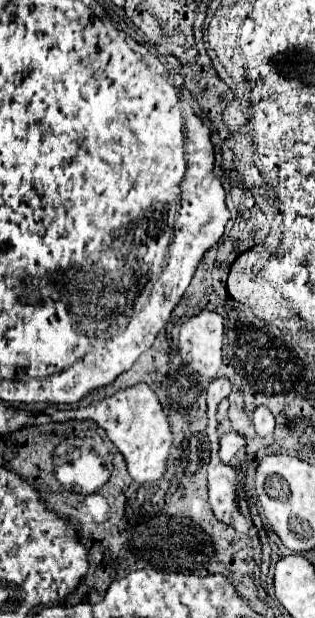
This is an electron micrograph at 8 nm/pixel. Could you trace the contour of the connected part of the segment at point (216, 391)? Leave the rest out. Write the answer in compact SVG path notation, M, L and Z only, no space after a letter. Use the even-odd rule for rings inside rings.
M217 377L217 379L213 379L211 383L209 383L209 387L207 387L207 415L209 415L209 419L213 421L215 419L215 413L217 413L217 405L225 399L225 397L229 397L229 393L231 393L231 381L227 379L227 377Z

